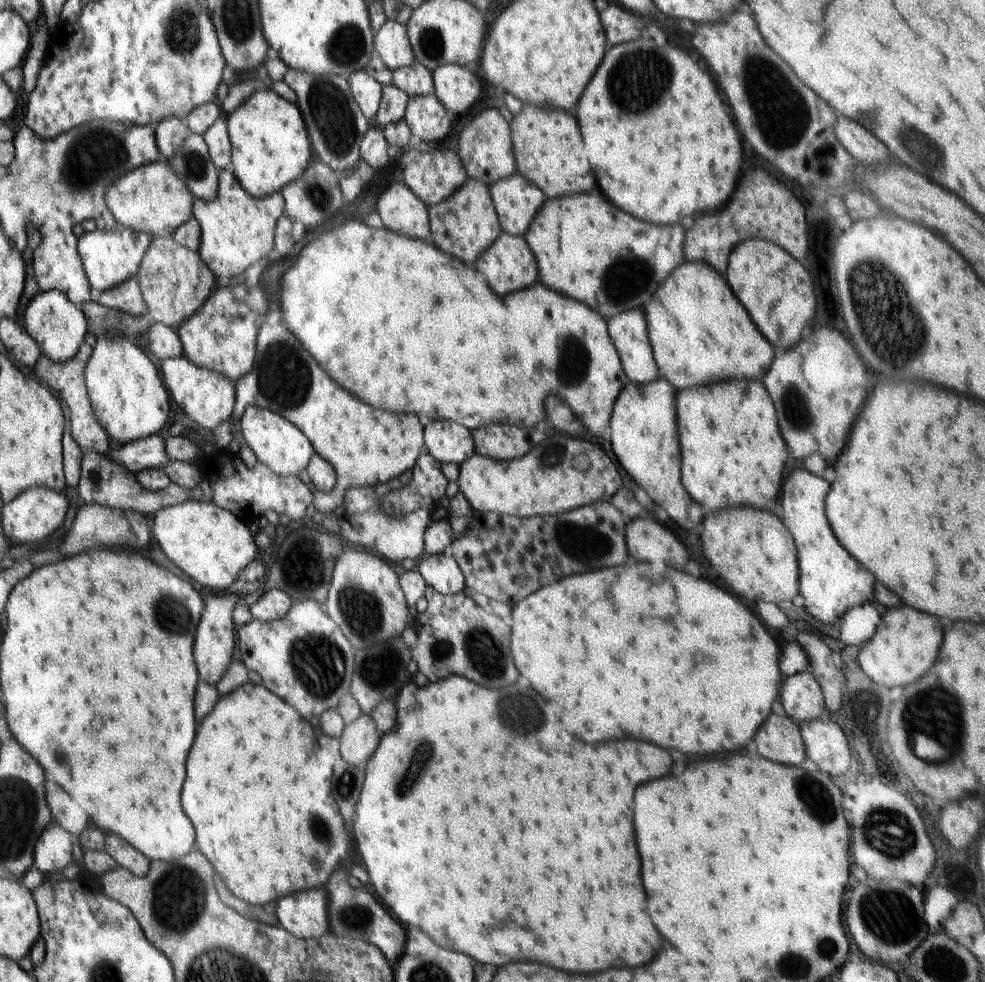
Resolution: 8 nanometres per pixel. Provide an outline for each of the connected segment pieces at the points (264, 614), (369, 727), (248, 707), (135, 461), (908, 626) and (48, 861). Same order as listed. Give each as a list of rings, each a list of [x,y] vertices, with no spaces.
[[[274,588],[261,595],[251,606],[250,612],[254,620],[274,622],[288,614],[293,601],[286,592]]]
[[[360,715],[358,720],[344,727],[340,739],[340,754],[344,762],[364,767],[379,745],[381,734],[370,716]]]
[[[248,682],[244,686],[238,686],[230,694],[219,697],[214,710],[196,728],[196,742],[194,742],[188,762],[186,762],[186,782],[184,782],[184,790],[182,790],[182,806],[184,806],[186,816],[194,824],[195,846],[200,848],[199,851],[216,868],[216,872],[224,878],[228,890],[236,898],[244,900],[245,903],[262,906],[265,903],[278,901],[283,896],[311,888],[320,888],[327,884],[330,876],[336,870],[346,868],[345,861],[348,858],[348,850],[350,850],[350,838],[346,832],[344,819],[340,816],[338,804],[332,798],[330,780],[333,776],[333,765],[326,762],[326,756],[316,756],[316,748],[318,748],[318,740],[316,740],[316,732],[314,732],[312,724],[306,722],[296,708],[288,706],[284,700],[280,700],[278,696],[268,692],[262,684],[254,686]]]
[[[159,435],[119,445],[109,457],[135,475],[146,469],[163,469],[171,461],[166,454],[165,440]]]
[[[912,608],[887,609],[881,616],[874,636],[859,650],[860,668],[876,684],[885,687],[904,686],[922,678],[937,659],[943,643],[942,625],[938,618]]]
[[[50,824],[35,846],[35,867],[42,872],[54,872],[72,862],[72,836],[62,825]]]

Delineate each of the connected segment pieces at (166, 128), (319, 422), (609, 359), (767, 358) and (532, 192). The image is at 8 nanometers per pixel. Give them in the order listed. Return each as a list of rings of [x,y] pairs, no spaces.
[[[164,118],[153,126],[155,139],[161,159],[172,160],[174,152],[184,144],[184,140],[190,132],[184,121],[179,118]]]
[[[270,296],[270,314],[266,316],[264,324],[260,326],[257,334],[256,352],[254,366],[252,370],[236,382],[236,404],[234,412],[228,422],[234,423],[241,420],[241,416],[247,406],[258,406],[275,412],[291,422],[296,428],[301,429],[302,434],[310,440],[314,452],[328,460],[334,466],[336,472],[336,486],[330,492],[316,492],[313,496],[314,506],[318,512],[330,513],[340,507],[343,503],[345,490],[348,488],[358,488],[358,486],[374,486],[386,484],[389,480],[398,478],[400,474],[407,470],[412,470],[416,466],[416,460],[420,456],[420,451],[424,444],[423,426],[420,420],[412,414],[404,412],[386,412],[374,406],[368,406],[360,398],[352,396],[344,388],[340,388],[312,358],[312,354],[300,344],[300,340],[286,328],[282,320],[282,310],[280,310],[280,300],[276,296]]]
[[[536,284],[532,288],[526,288],[508,296],[500,296],[500,298],[508,312],[506,324],[504,324],[508,346],[514,348],[514,356],[516,356],[514,360],[520,360],[520,368],[524,368],[524,376],[528,376],[532,384],[544,384],[546,388],[544,400],[548,400],[548,394],[560,396],[568,404],[572,414],[586,426],[586,430],[594,438],[600,436],[600,441],[608,440],[611,436],[609,420],[614,404],[622,387],[630,380],[625,375],[618,351],[608,334],[607,319],[588,308],[586,304],[558,294],[550,288],[544,288],[542,284]]]
[[[685,261],[678,266],[668,276],[668,280],[664,280],[664,286],[658,288],[656,296],[652,296],[650,304],[646,304],[643,311],[654,362],[660,376],[670,382],[676,391],[694,386],[708,386],[730,378],[762,380],[774,360],[774,348],[756,330],[756,326],[752,324],[746,310],[734,296],[727,280],[723,279],[715,268],[704,262]]]
[[[518,173],[494,182],[489,189],[501,230],[524,237],[544,204],[544,194]]]

